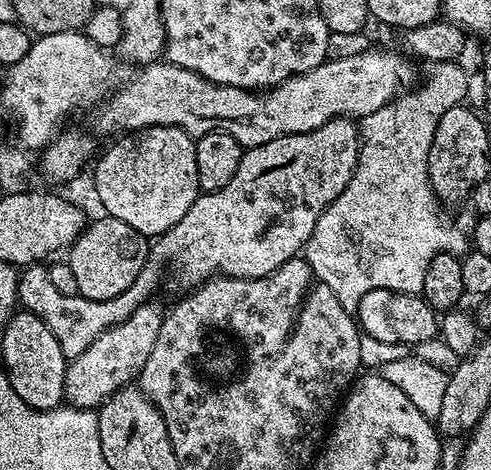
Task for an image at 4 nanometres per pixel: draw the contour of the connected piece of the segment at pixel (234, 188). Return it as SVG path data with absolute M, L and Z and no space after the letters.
M348 116L335 118L319 126L319 130L287 134L283 138L263 142L263 146L244 149L231 182L227 182L227 186L223 186L223 190L218 192L201 192L191 210L187 210L187 214L183 214L183 218L179 218L179 222L175 222L171 230L152 241L149 258L143 270L139 270L139 278L135 278L135 282L131 282L131 286L127 286L123 294L113 300L92 300L86 296L59 294L59 290L51 282L48 267L39 263L28 265L20 273L17 282L18 301L43 322L47 322L47 330L51 330L51 334L55 334L55 342L59 342L59 350L63 350L66 361L71 361L83 354L83 350L87 350L87 346L91 346L91 342L95 342L99 334L131 318L131 314L135 314L139 306L150 303L154 299L153 291L161 280L161 271L164 268L169 268L170 274L185 290L200 286L218 274L235 278L259 278L271 274L304 249L315 230L315 222L319 222L329 203L339 198L343 190L347 190L351 174L355 174L360 149L358 125Z

